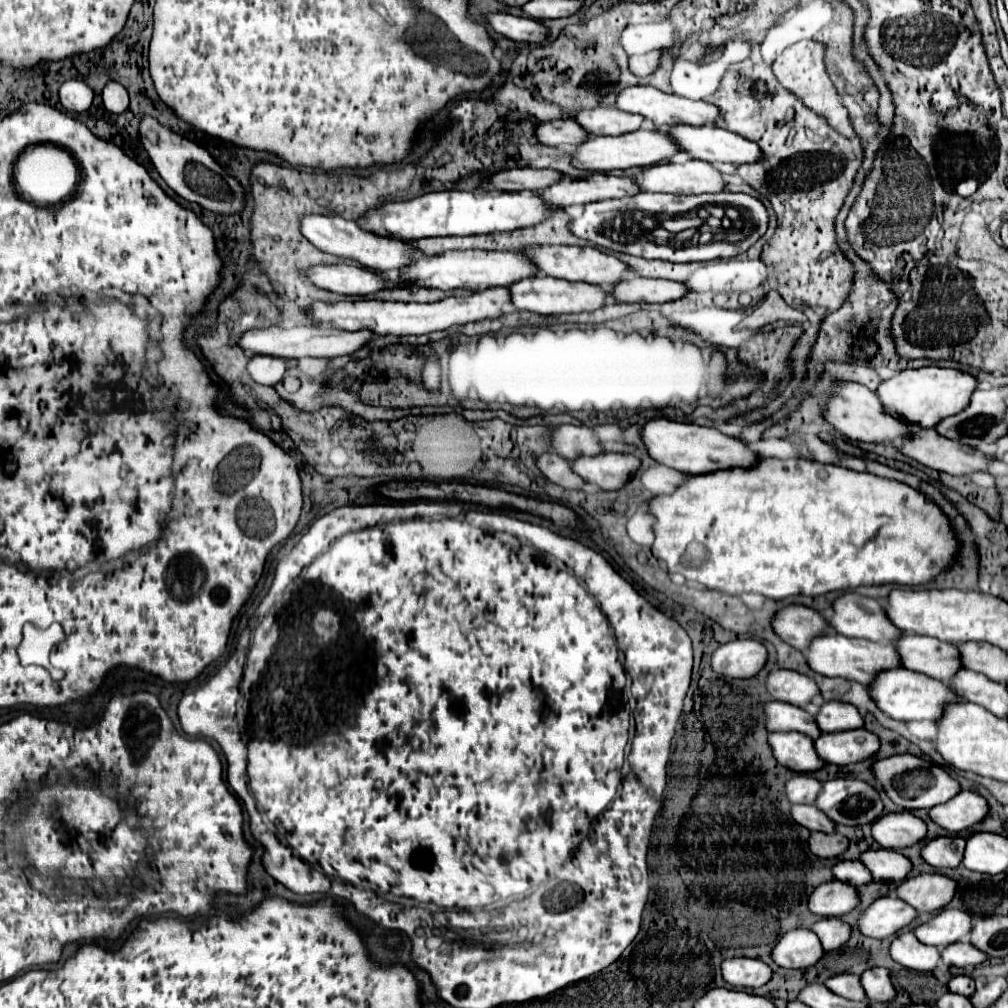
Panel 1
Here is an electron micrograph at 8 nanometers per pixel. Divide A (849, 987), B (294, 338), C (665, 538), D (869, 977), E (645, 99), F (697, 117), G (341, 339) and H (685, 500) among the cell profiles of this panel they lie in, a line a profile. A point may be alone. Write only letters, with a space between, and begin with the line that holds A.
A
B G
C H
D
E F

